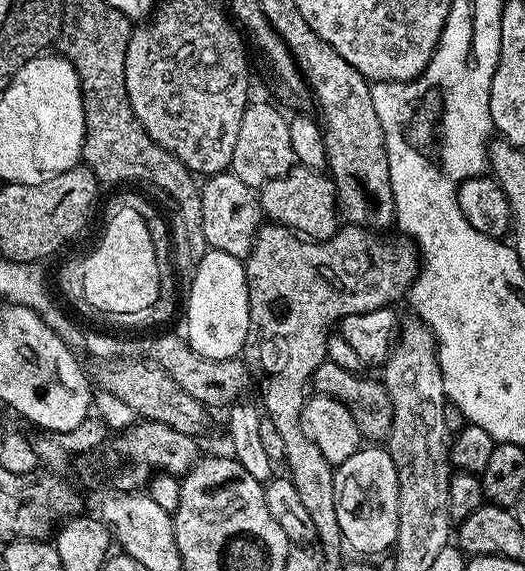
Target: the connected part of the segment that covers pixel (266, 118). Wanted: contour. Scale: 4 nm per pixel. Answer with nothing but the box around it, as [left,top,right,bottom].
[229,100,297,188]

